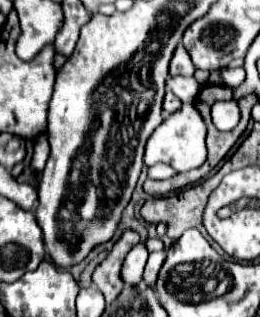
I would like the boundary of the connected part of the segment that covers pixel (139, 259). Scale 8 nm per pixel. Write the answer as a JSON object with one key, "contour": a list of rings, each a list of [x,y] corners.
{"contour":[[[142,243],[136,245],[136,247],[126,255],[124,265],[122,265],[122,281],[124,281],[124,285],[130,285],[130,287],[140,285],[146,259],[148,259],[148,251],[144,249]]]}

